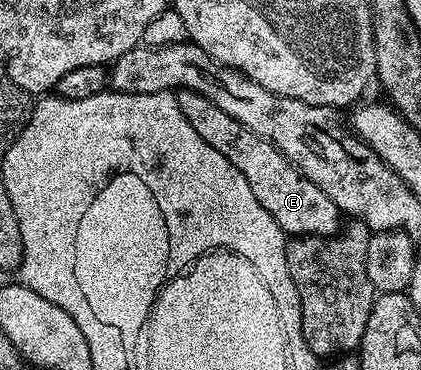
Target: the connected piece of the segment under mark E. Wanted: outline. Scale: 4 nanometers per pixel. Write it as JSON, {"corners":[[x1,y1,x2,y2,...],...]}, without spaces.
{"corners":[[177,92,179,110,183,110,187,122,199,130,199,138,215,146,215,150,219,150,219,154,223,154,223,158,227,158,227,162,231,162,231,166,235,166,235,170,247,178,255,198,259,198,259,206,263,206,263,210,267,210,267,214,271,214,271,218,275,218,275,222,279,222,290,237,335,235,343,224,343,214,335,202,331,202,331,198,327,198,327,194,323,194,315,182,308,180,271,141,247,130,243,122,231,118,231,114,219,110,219,106,213,108,215,102,207,97,197,100,200,94,196,92,193,96,182,96]]}

